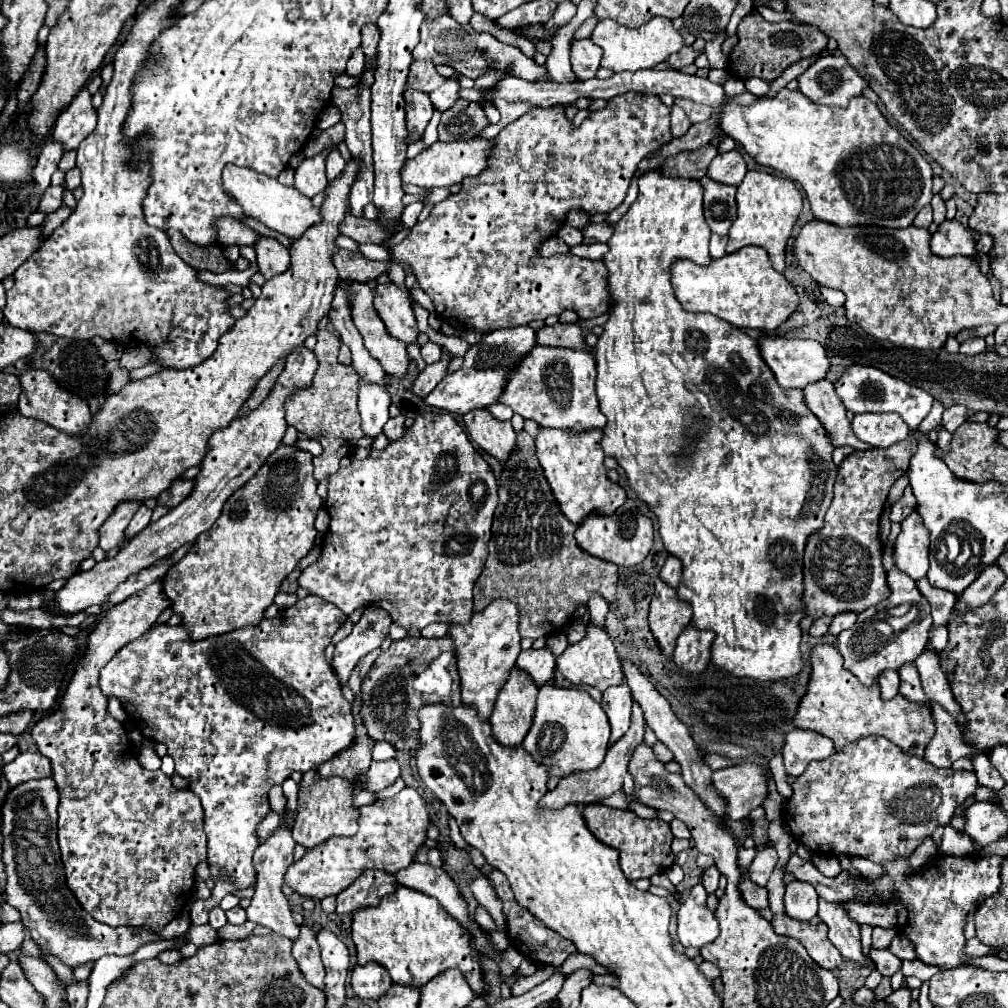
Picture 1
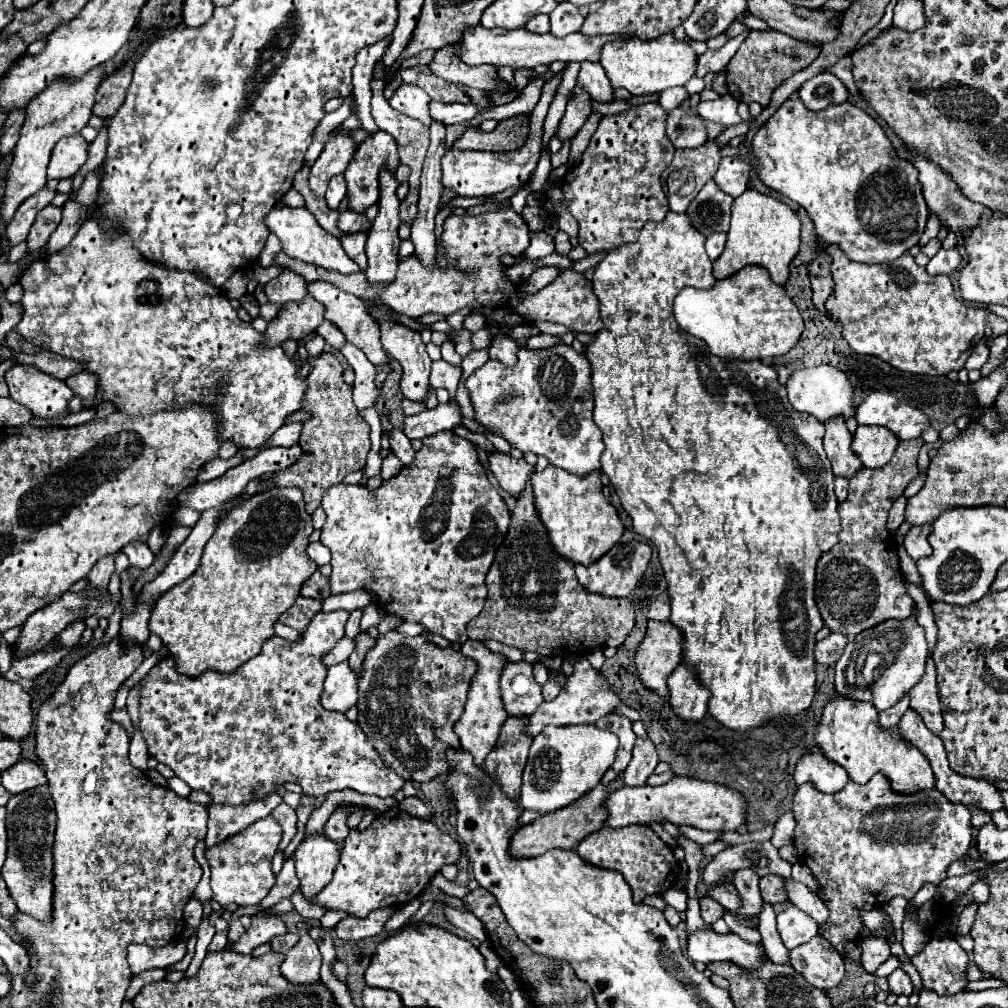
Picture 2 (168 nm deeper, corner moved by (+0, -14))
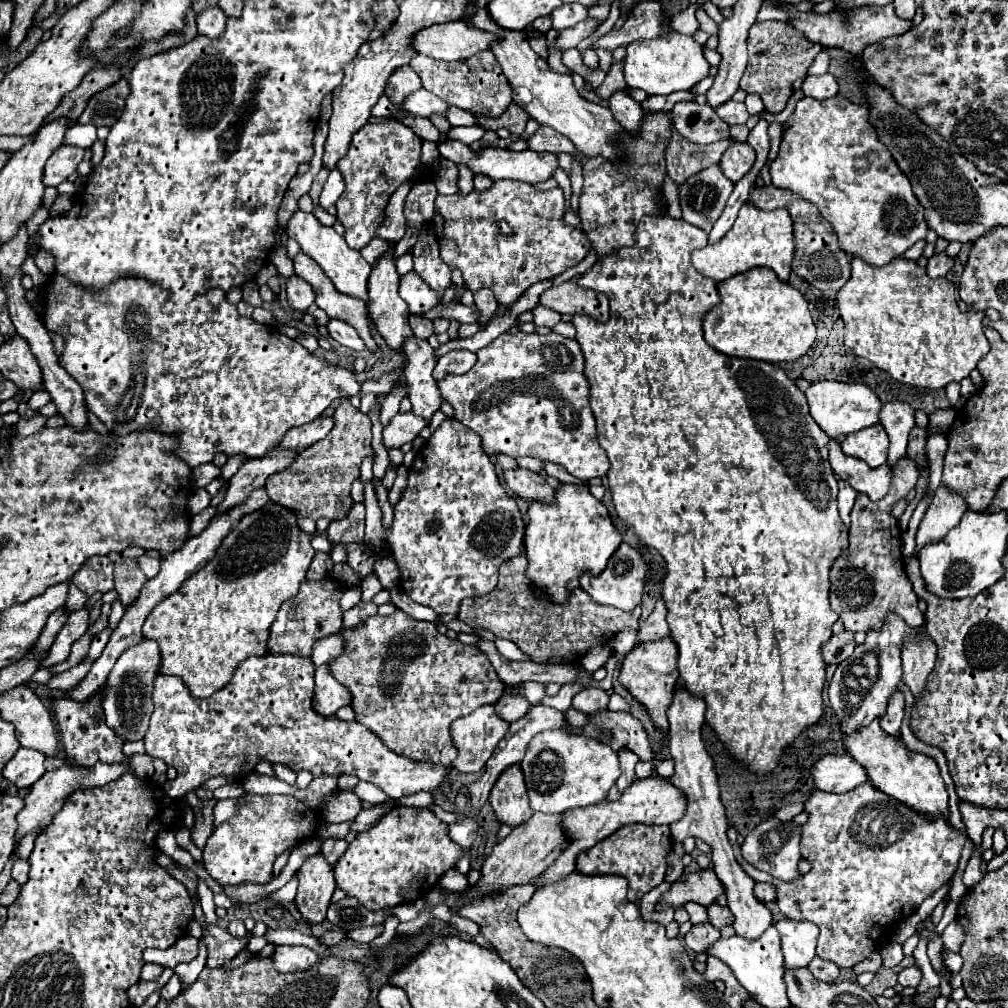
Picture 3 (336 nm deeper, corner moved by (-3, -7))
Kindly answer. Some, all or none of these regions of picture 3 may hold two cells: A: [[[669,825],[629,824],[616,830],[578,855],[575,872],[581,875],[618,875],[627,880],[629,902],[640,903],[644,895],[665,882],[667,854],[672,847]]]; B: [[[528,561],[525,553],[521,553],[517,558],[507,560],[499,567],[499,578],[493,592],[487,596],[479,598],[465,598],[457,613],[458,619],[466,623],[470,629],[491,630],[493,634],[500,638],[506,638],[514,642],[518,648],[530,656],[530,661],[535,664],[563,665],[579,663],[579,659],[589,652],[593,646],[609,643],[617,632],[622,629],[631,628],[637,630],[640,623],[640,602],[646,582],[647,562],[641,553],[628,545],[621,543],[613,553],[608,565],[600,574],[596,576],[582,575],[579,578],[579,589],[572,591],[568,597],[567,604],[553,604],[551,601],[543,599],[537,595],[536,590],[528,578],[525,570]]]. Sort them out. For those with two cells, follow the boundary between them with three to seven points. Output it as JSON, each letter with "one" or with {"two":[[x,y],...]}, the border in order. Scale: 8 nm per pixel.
{"A":"one","B":{"two":[[579,589],[583,589],[598,603],[619,608],[623,611],[630,611],[639,606]]}}

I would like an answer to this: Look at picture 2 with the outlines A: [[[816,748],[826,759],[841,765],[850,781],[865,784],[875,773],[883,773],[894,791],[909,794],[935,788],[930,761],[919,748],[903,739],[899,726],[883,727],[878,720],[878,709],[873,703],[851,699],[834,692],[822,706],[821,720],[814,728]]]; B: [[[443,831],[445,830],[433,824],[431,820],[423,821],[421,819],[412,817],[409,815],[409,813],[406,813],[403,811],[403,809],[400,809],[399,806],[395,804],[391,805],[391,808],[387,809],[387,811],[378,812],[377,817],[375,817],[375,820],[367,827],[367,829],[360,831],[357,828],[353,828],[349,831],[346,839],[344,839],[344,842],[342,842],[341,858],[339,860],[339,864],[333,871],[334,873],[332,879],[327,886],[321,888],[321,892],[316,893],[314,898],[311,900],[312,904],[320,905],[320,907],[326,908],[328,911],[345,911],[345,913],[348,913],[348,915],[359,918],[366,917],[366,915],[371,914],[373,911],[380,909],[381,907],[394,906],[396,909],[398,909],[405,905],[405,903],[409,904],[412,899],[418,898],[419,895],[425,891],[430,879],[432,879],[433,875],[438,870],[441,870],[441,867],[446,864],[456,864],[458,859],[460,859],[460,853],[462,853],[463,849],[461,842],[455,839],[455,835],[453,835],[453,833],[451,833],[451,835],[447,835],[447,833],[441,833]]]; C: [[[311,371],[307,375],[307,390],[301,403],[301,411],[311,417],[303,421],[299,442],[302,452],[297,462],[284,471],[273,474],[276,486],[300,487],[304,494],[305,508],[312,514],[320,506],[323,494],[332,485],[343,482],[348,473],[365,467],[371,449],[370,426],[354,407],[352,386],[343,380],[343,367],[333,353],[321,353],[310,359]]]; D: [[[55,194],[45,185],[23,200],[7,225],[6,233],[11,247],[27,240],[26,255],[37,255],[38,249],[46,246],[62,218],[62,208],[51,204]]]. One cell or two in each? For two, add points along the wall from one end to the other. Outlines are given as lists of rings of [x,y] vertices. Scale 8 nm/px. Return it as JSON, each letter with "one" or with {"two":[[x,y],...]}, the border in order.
{"A":"one","B":"one","C":"one","D":{"two":[[50,204],[47,204],[34,218],[28,231],[27,239]]}}

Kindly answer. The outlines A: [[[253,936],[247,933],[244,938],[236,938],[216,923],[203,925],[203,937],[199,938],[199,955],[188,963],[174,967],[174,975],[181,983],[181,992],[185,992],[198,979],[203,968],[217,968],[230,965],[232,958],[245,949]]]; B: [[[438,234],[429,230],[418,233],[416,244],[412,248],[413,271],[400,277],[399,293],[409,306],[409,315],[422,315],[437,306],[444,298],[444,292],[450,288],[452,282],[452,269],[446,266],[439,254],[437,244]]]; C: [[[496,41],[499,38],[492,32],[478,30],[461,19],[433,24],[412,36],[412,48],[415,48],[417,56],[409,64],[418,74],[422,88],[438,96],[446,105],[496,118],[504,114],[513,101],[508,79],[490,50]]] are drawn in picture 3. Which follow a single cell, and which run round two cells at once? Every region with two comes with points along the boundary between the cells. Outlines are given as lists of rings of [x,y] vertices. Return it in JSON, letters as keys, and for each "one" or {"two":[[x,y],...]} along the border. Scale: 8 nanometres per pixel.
{"A":{"two":[[203,937],[205,952],[205,966]]},"B":{"two":[[413,270],[437,295],[439,300]]},"C":{"two":[[489,50],[479,51],[467,58],[449,61],[434,59],[423,53],[417,54]]}}

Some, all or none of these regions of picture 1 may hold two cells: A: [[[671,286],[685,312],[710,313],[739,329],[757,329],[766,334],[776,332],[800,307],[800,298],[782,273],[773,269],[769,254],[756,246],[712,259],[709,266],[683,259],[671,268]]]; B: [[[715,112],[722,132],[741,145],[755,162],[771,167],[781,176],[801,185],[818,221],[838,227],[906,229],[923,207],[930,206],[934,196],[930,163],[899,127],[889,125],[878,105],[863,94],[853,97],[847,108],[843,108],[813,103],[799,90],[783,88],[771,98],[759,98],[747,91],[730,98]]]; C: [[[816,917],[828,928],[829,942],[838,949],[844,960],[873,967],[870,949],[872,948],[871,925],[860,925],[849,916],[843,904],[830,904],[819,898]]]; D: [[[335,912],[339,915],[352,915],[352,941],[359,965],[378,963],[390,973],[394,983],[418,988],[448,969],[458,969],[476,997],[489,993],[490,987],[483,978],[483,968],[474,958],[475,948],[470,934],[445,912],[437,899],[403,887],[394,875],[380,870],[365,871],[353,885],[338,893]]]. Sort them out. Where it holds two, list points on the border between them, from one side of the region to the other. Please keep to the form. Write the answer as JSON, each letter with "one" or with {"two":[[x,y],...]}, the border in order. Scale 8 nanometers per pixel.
{"A":"one","B":"one","C":{"two":[[860,925],[858,927],[859,939],[861,941],[860,950],[870,960]]},"D":{"two":[[399,884],[394,891],[387,894],[376,906],[358,908],[351,914]]}}

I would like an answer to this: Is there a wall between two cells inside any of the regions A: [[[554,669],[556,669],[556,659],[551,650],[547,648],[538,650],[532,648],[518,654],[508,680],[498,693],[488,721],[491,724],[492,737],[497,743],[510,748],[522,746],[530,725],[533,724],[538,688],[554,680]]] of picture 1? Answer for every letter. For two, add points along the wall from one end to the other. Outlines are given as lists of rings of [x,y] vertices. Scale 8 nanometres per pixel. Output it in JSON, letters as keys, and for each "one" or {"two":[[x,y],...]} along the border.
{"A":{"two":[[514,668],[516,667],[525,672],[537,688]]}}

